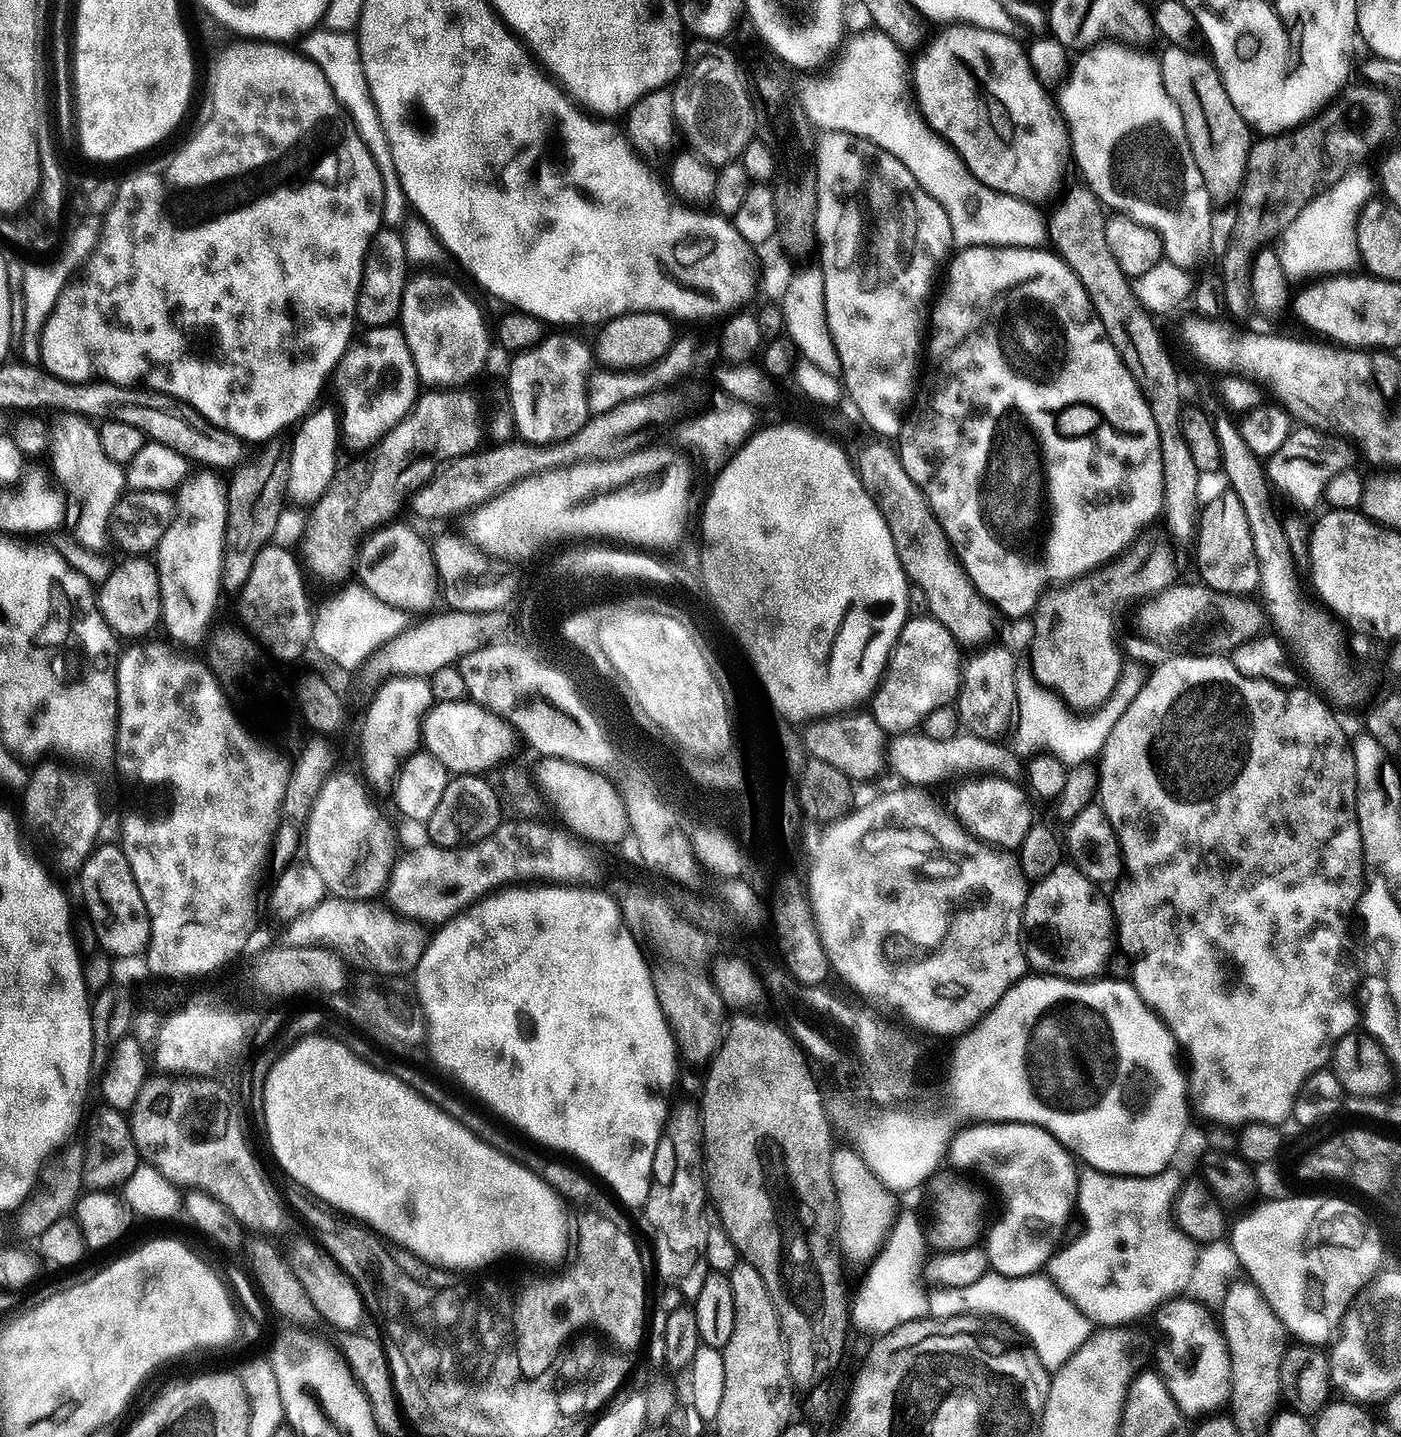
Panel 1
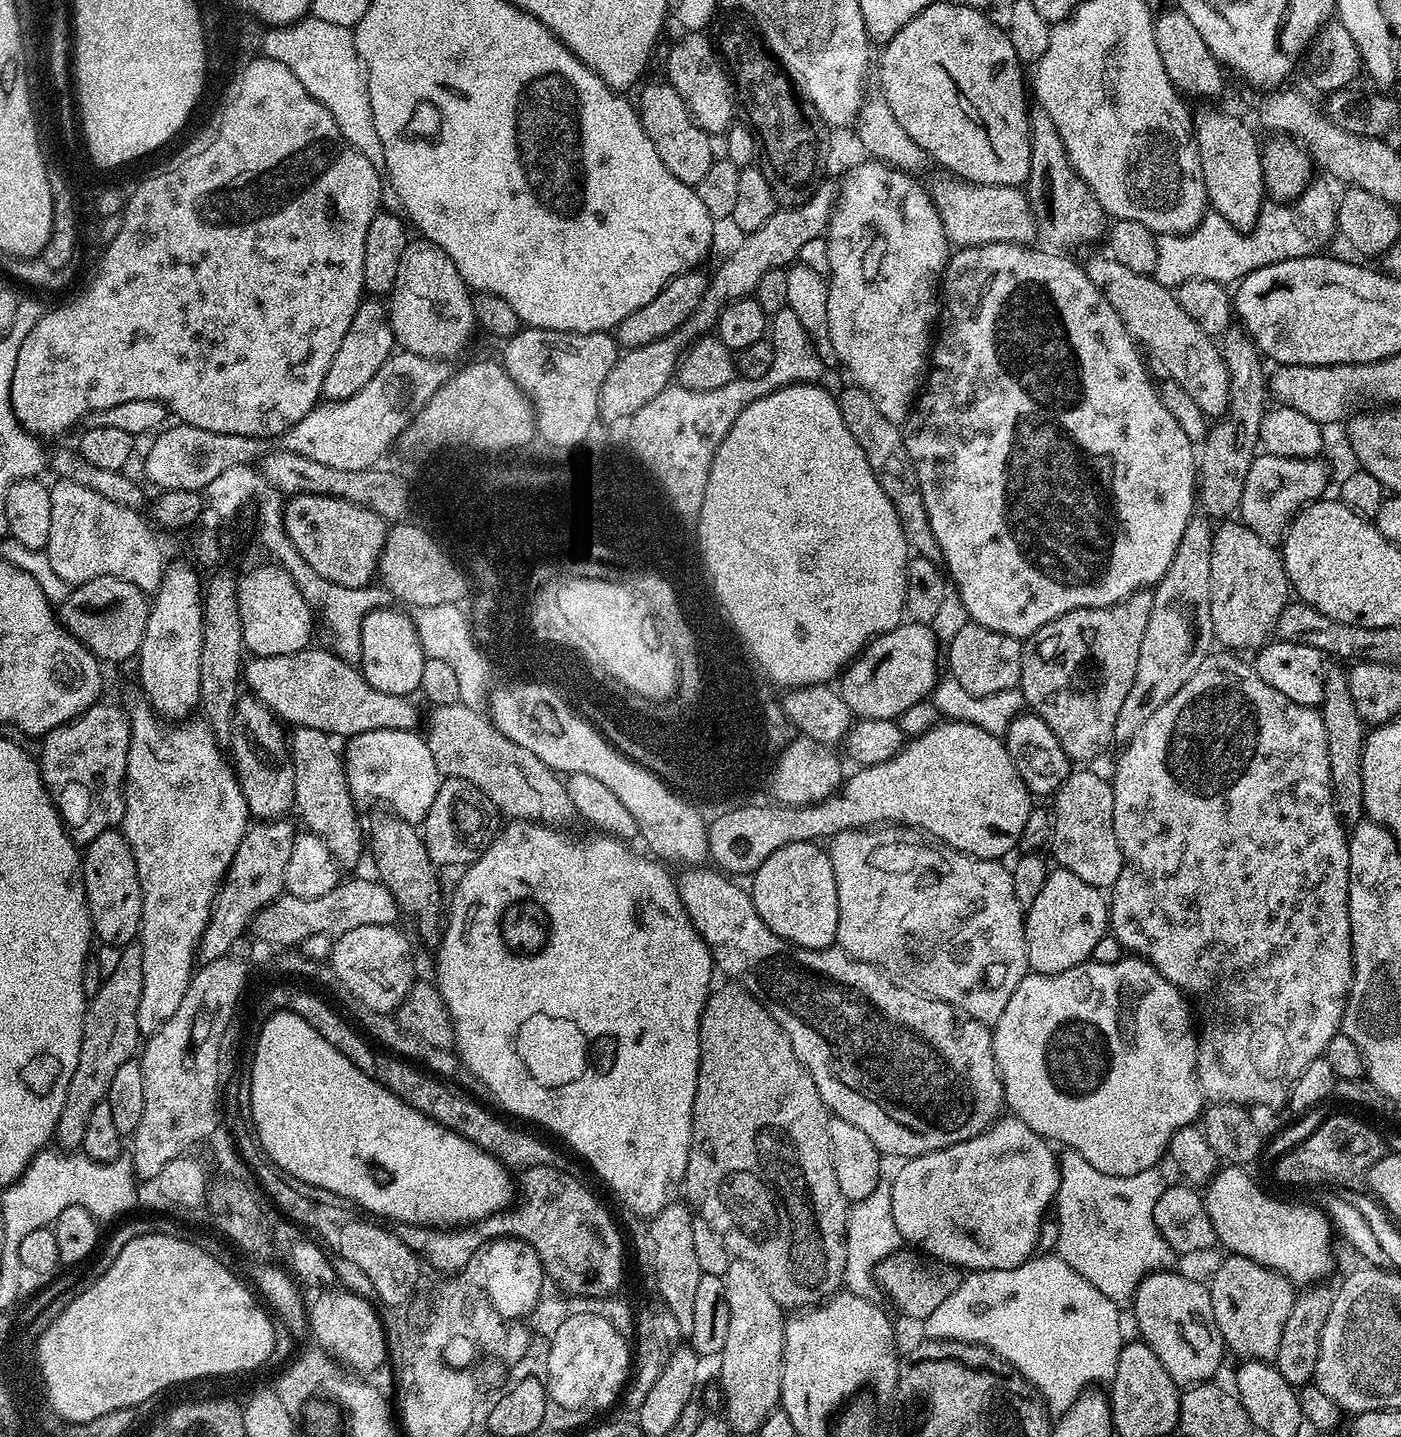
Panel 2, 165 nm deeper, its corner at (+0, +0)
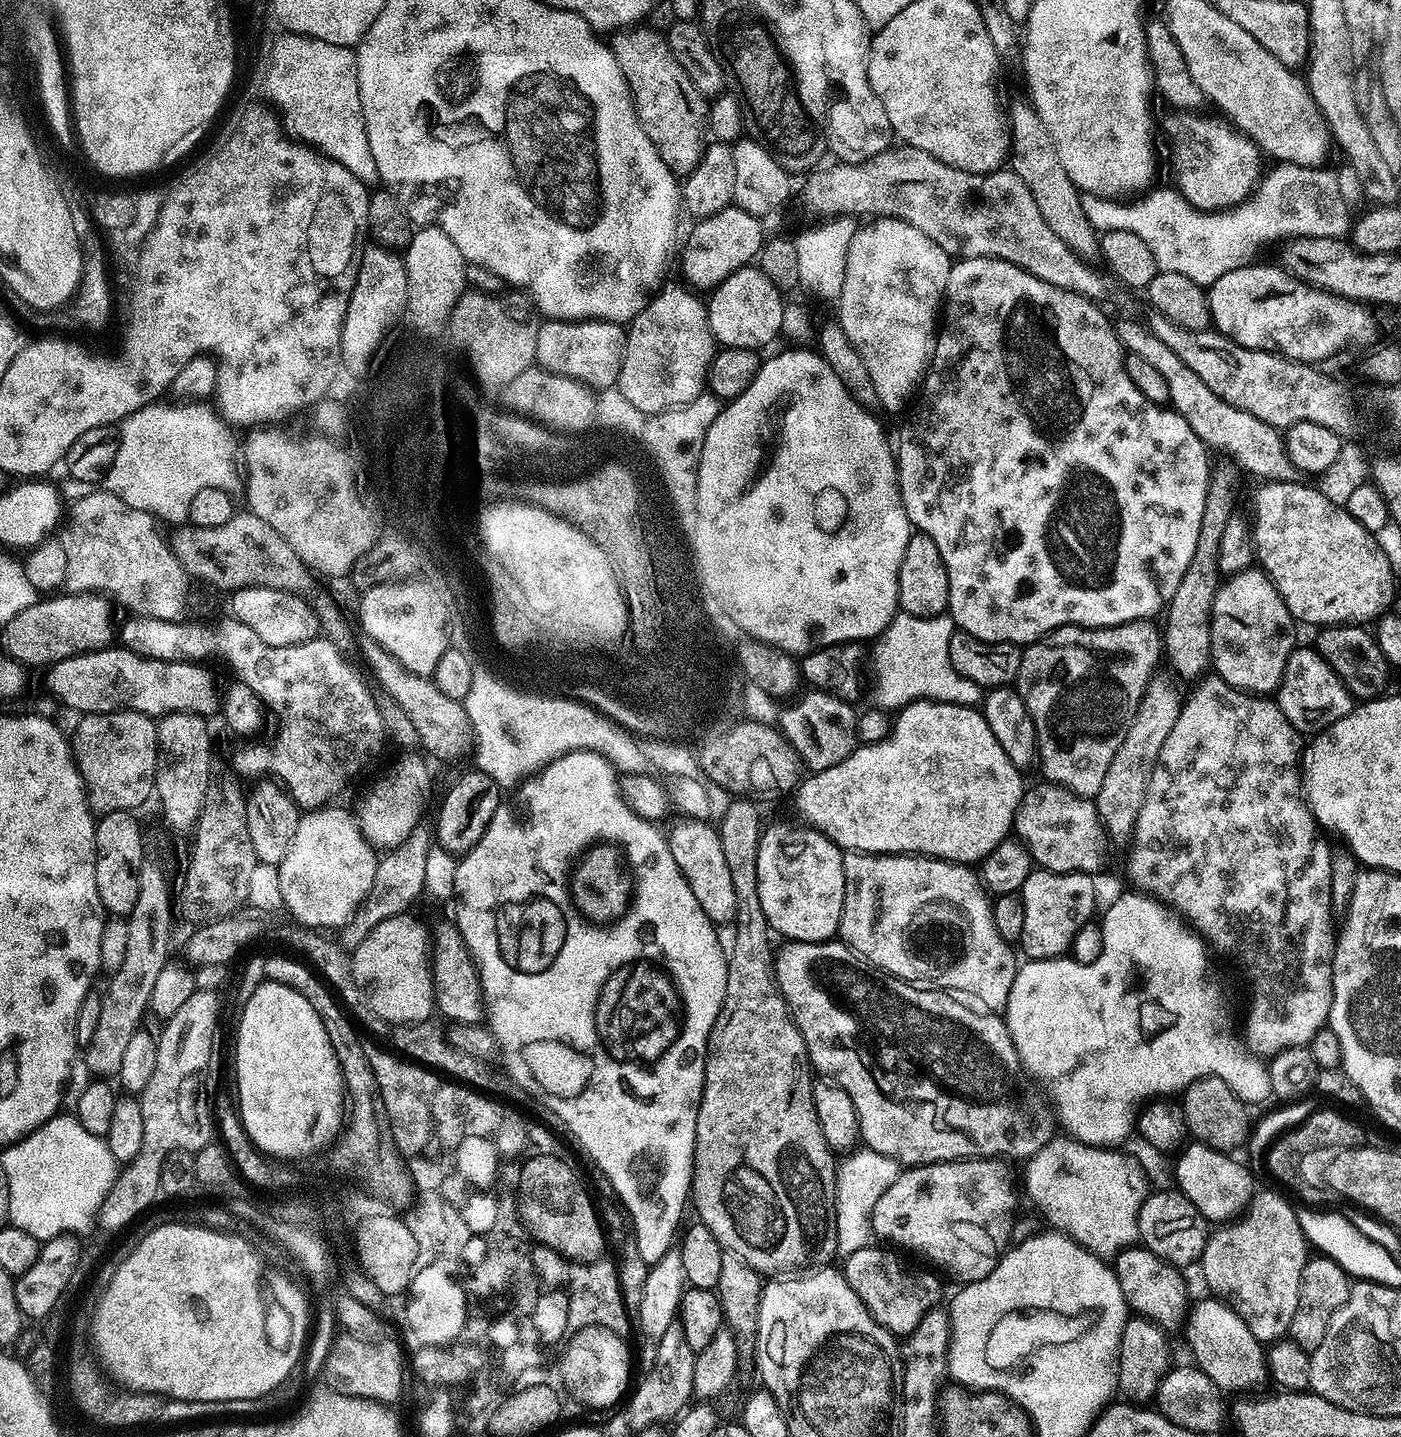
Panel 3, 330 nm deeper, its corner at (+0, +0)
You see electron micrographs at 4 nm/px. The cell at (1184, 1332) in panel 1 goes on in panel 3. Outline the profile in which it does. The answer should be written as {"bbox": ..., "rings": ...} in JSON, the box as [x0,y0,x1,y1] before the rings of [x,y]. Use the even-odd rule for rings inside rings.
{"bbox":[1114,1246,1190,1330],"rings":[[[1143,1246],[1124,1249],[1114,1258],[1114,1267],[1118,1286],[1122,1286],[1122,1294],[1126,1298],[1129,1309],[1137,1317],[1151,1320],[1162,1329],[1171,1330],[1185,1323],[1190,1311],[1188,1300],[1188,1284],[1179,1267],[1167,1264],[1162,1258]]]}

